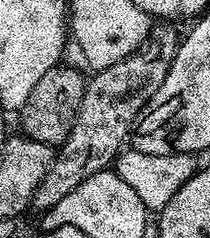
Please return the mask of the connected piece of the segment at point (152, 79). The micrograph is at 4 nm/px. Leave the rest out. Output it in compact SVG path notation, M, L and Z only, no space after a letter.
M153 23L152 31L143 46L122 58L122 62L114 62L114 66L99 69L93 75L96 77L93 80L91 77L85 83L74 126L70 126L70 134L55 149L50 170L46 178L38 182L38 188L32 195L30 204L33 209L37 208L37 213L41 214L56 206L84 179L107 169L120 155L140 109L162 85L170 70L178 45L178 34L176 36L176 28L172 24L175 23Z

